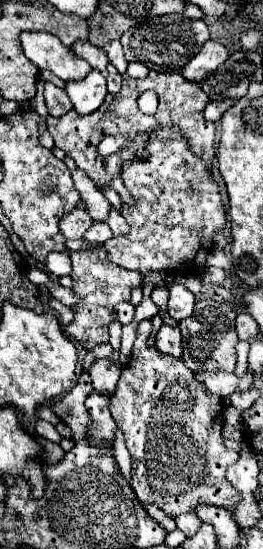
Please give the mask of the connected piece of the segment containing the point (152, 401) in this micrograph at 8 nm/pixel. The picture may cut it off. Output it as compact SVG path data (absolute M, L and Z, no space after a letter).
M151 320L139 322L129 364L123 368L117 390L111 398L111 414L125 434L125 444L133 462L131 488L143 506L155 504L171 518L183 512L195 512L195 506L199 504L225 508L235 518L235 502L239 502L239 492L227 482L225 470L239 458L239 452L223 444L223 398L207 394L207 390L199 386L195 372L191 372L179 358L159 354L157 346L149 346L147 340L151 338L151 328Z

